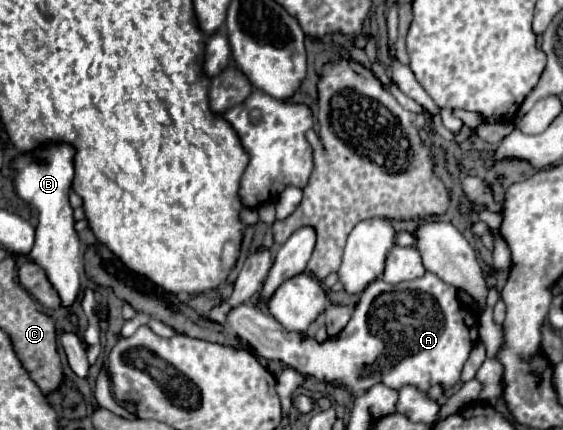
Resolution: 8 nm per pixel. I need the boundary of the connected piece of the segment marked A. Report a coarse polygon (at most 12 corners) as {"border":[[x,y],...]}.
{"border":[[433,273],[373,281],[323,343],[251,303],[259,357],[361,393],[461,379],[479,319]]}

